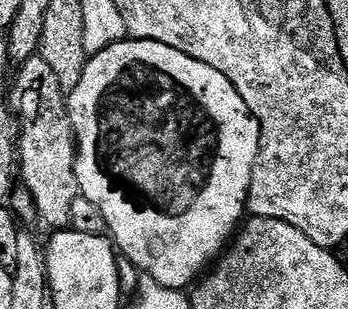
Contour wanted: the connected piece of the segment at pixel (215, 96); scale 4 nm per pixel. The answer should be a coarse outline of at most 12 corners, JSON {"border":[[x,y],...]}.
{"border":[[155,39],[65,100],[78,190],[182,291],[248,207],[232,81]]}

